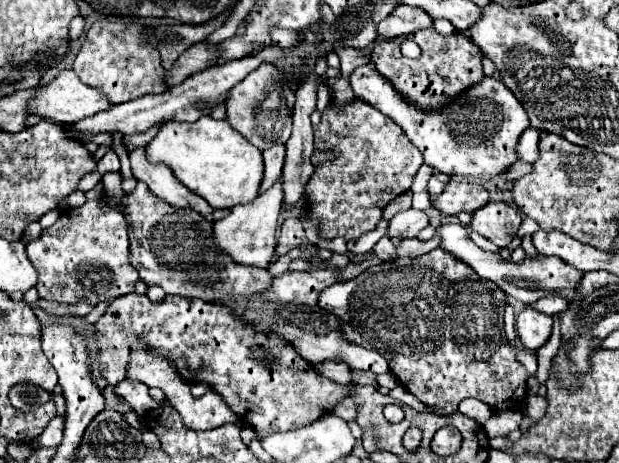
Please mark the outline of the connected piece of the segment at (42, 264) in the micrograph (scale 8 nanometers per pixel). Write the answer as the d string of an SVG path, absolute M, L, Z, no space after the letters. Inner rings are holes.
M102 199L66 209L40 239L26 245L28 259L38 271L38 295L58 303L78 303L82 299L100 303L132 293L138 271L130 265L128 251L130 245L124 215Z

